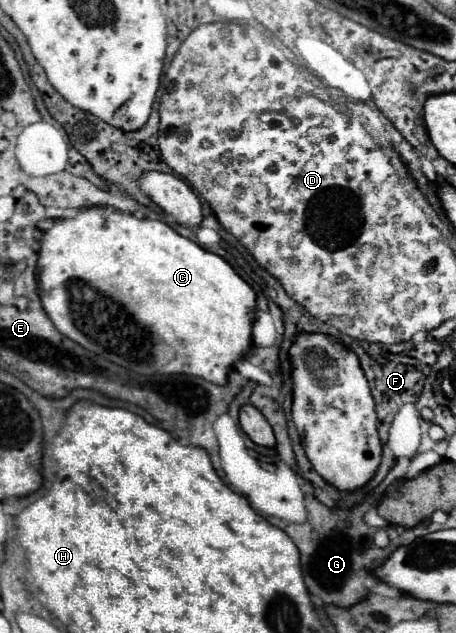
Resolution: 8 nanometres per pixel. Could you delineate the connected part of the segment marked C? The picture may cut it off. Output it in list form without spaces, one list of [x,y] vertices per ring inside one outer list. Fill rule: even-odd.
[[[82,208],[74,218],[56,218],[40,238],[36,276],[42,308],[54,326],[86,350],[132,372],[190,374],[212,384],[224,384],[236,360],[250,350],[254,290],[226,260],[180,236],[160,220],[138,220],[112,208]],[[160,344],[172,352],[166,362],[160,360]]]

